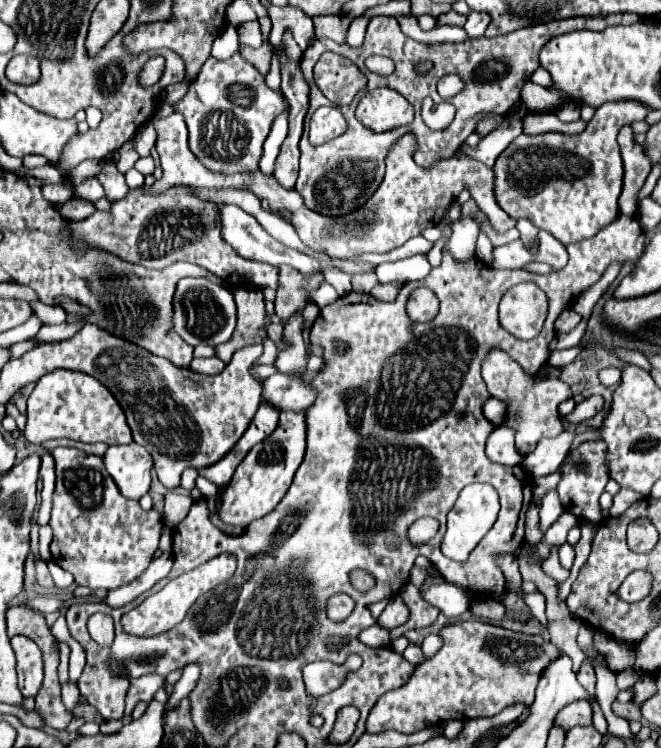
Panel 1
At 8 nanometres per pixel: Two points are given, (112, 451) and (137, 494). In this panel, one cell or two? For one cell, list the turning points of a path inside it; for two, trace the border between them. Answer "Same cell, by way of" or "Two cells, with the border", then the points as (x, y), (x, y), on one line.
Same cell, by way of (131, 470)

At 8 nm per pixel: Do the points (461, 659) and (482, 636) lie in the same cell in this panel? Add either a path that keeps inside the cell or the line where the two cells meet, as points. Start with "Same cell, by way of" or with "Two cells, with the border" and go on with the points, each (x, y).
Same cell, by way of (469, 644)

